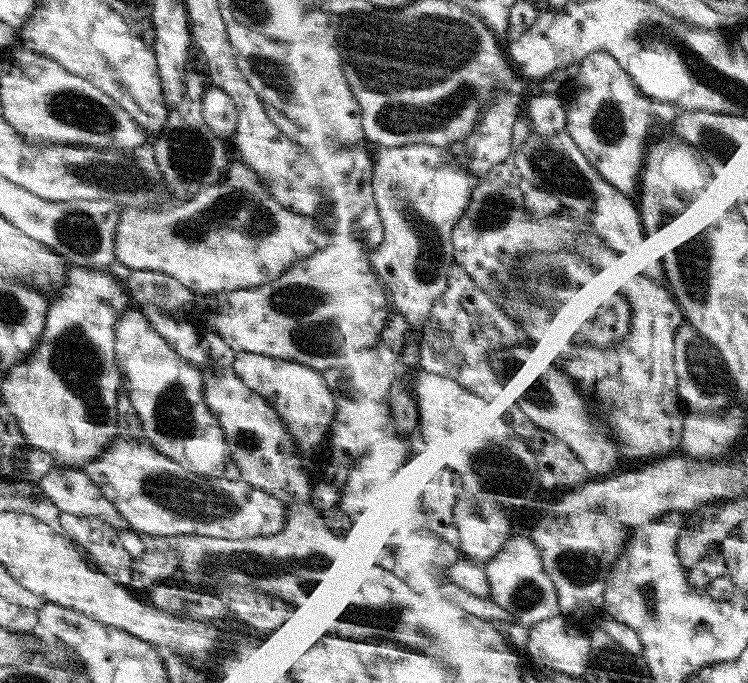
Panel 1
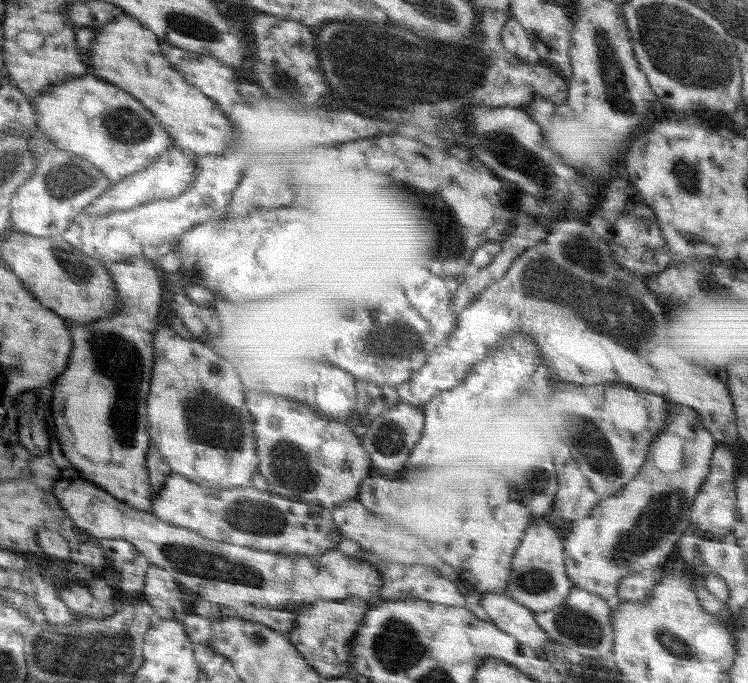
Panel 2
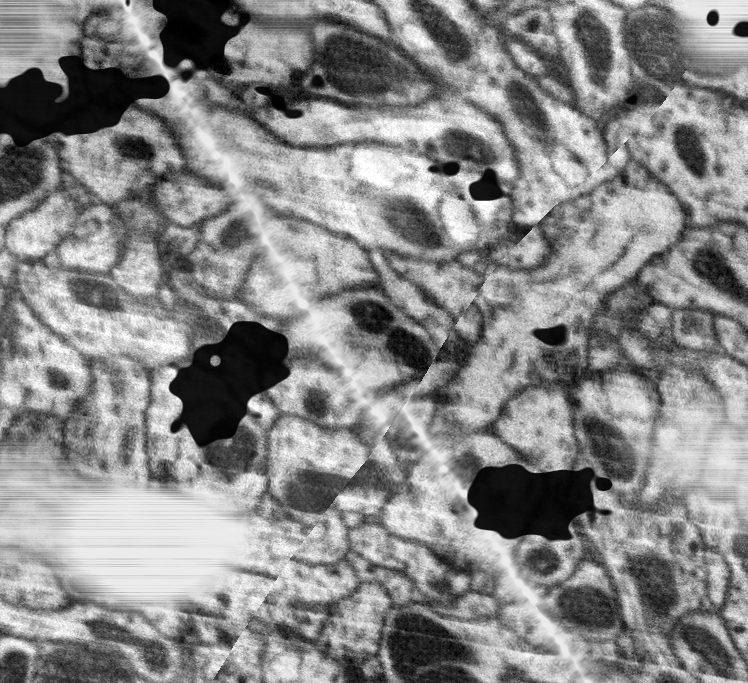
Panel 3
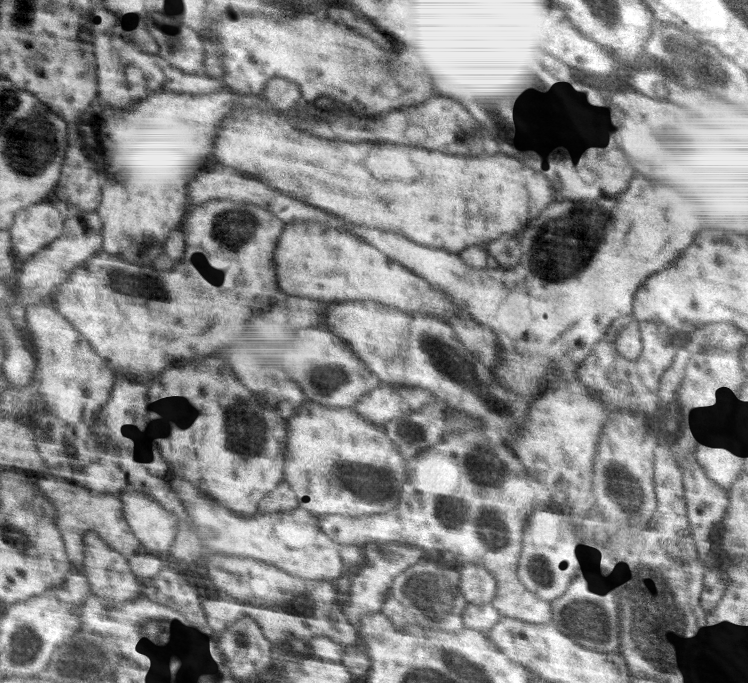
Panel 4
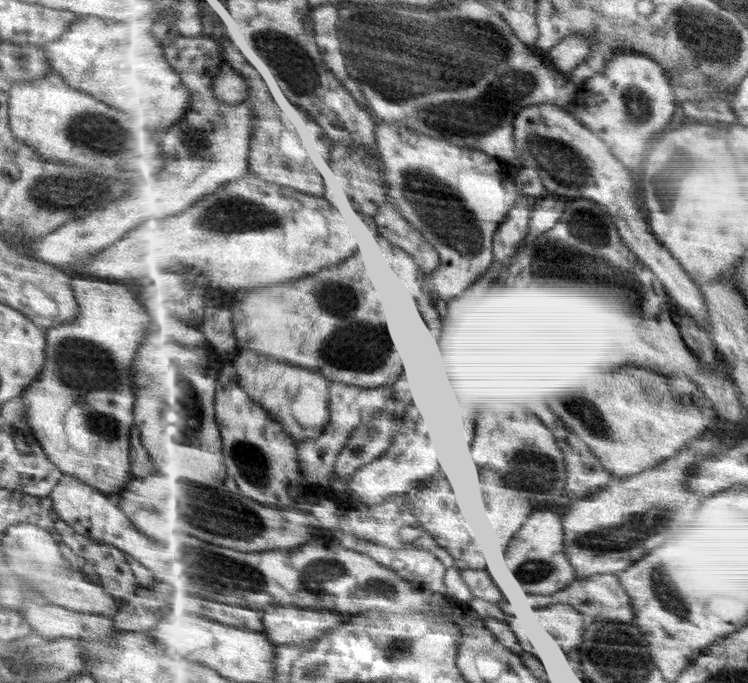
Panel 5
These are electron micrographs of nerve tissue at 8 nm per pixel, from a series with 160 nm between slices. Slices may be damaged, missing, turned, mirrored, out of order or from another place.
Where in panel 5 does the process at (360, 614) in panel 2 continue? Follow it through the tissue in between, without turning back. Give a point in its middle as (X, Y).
(284, 625)

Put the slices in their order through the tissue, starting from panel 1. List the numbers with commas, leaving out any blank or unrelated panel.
1, 5, 2, 3, 4

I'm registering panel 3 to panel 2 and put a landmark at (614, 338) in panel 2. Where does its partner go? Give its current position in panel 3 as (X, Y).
(617, 321)

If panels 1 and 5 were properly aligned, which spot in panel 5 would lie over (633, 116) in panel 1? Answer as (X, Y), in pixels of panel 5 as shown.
(660, 121)

